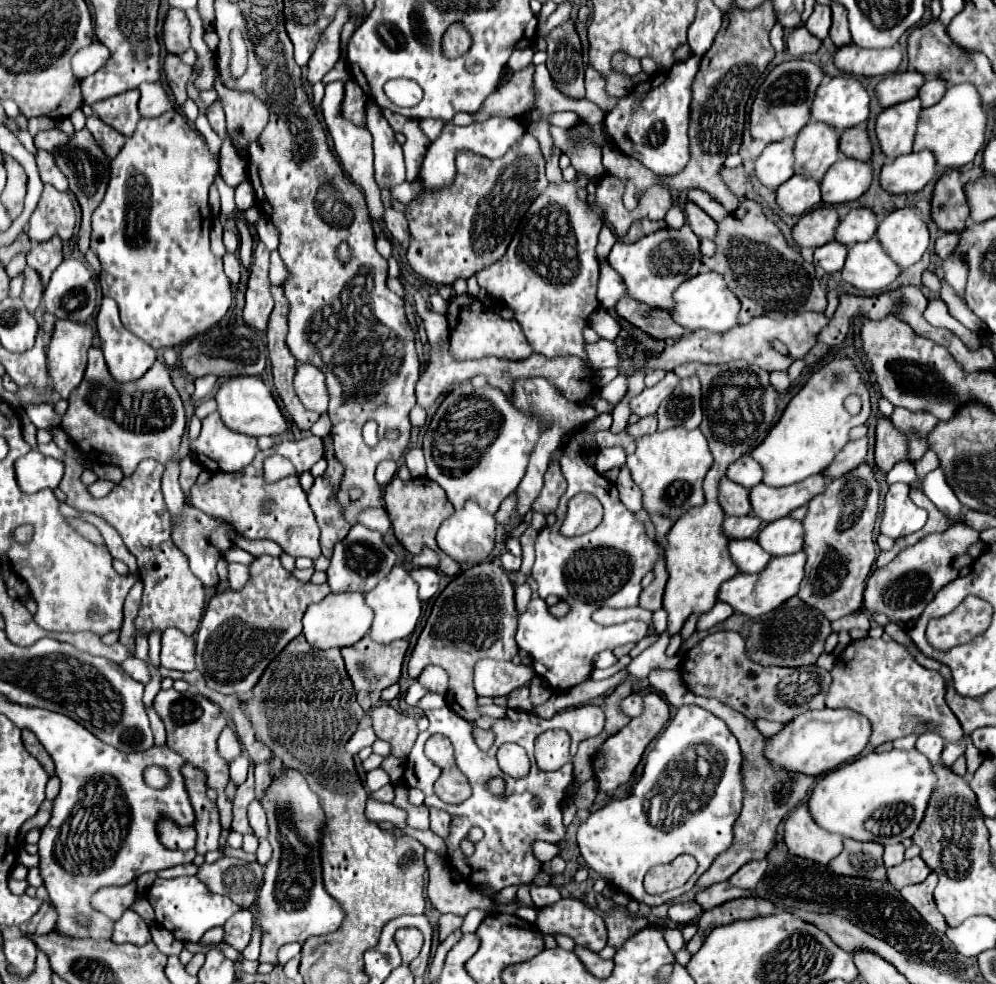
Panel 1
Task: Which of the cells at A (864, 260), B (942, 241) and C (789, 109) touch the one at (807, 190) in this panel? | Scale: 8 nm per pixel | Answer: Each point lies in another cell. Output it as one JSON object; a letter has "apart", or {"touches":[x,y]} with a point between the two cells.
{"A":"apart","B":"apart","C":"apart"}

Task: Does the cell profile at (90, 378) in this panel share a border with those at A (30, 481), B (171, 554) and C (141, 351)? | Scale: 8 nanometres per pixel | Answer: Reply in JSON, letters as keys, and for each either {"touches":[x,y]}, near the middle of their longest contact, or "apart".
{"A":"apart","B":{"touches":[139,464]},"C":{"touches":[113,378]}}

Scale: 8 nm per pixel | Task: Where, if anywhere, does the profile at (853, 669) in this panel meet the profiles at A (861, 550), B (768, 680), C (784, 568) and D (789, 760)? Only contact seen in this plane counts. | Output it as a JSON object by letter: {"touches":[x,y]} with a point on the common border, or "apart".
{"A":"apart","B":{"touches":[828,688]},"C":"apart","D":{"touches":[860,714]}}

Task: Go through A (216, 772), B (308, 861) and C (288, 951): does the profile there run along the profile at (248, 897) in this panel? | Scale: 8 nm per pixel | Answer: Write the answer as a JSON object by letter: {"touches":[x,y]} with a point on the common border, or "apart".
{"A":"apart","B":{"touches":[259,886]},"C":"apart"}

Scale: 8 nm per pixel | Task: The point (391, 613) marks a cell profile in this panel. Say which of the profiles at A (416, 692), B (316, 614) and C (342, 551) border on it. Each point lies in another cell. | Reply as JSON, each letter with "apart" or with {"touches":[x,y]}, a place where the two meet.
{"A":"apart","B":{"touches":[371,613]},"C":{"touches":[380,580]}}

